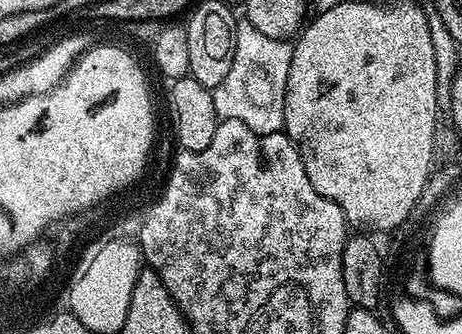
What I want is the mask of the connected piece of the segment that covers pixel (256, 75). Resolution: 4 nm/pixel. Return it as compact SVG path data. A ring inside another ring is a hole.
M236 21L233 64L225 80L211 90L213 108L219 119L241 120L245 128L253 128L258 134L280 133L285 120L285 96L292 60L293 45L288 39L264 36L253 24Z

